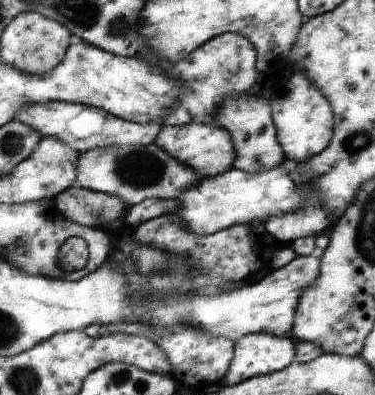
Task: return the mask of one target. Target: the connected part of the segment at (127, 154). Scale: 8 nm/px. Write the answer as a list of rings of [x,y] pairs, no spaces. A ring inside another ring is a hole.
[[[156,143],[145,147],[109,146],[80,152],[77,158],[77,185],[81,188],[101,192],[123,199],[128,206],[144,202],[145,199],[174,199],[183,191],[193,187],[201,175],[197,175],[189,165],[179,163],[168,151]]]

